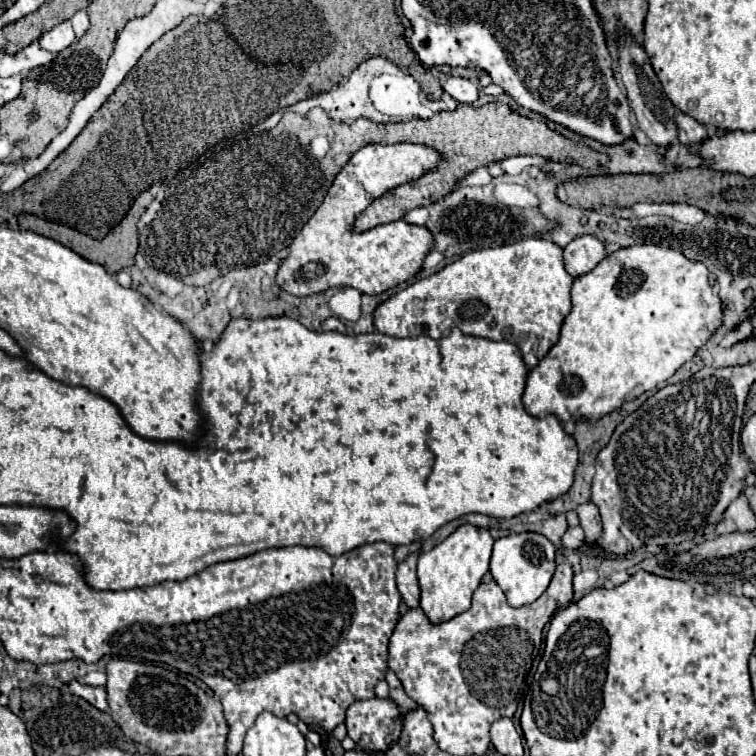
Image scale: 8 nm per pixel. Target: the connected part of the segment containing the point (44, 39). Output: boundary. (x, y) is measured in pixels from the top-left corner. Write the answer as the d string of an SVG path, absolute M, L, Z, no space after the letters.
M63 21L59 25L55 25L51 31L47 31L45 35L41 35L39 39L39 45L51 53L59 53L63 51L65 47L69 47L73 41L75 41L75 31L73 31L73 25L71 21Z

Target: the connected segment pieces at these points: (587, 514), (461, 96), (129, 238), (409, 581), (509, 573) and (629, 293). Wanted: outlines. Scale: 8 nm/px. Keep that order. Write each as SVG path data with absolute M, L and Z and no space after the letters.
M589 501L589 503L577 507L577 515L579 515L581 527L585 531L585 539L589 543L599 543L601 533L603 533L603 527L601 527L601 515L599 515L597 507Z
M453 75L447 77L447 81L443 83L443 91L449 93L461 105L471 105L479 97L479 85L475 81L463 79L463 77L453 77Z
M129 209L129 213L135 215L125 215L125 219L115 225L105 239L91 239L81 233L57 233L57 241L75 253L79 253L83 259L91 263L101 263L107 267L111 275L117 271L131 267L135 253L137 253L137 221L143 215L143 211Z
M411 553L403 563L399 563L397 567L397 589L403 597L403 603L409 609L417 609L419 607L419 583L417 575L415 575L415 565L417 565L417 555L419 553Z
M511 533L495 541L489 571L495 583L503 589L511 607L529 605L547 589L555 573L555 547L547 537L539 533Z
M635 245L635 247L625 247L625 249L619 249L611 255L607 255L591 273L581 275L581 277L575 279L573 289L571 289L571 303L573 303L573 309L563 321L559 341L553 345L553 349L547 353L547 357L535 369L531 369L529 375L527 375L527 387L525 387L523 403L525 403L527 413L531 413L535 417L545 417L547 413L555 413L563 421L569 419L569 417L595 421L597 417L609 415L611 411L619 409L623 403L637 399L641 393L651 391L653 387L657 387L659 383L663 383L671 375L675 375L681 369L681 365L687 363L697 353L697 349L701 345L705 345L705 341L721 327L721 321L723 321L721 299L715 293L713 285L709 283L709 269L705 269L705 265L701 265L701 261L689 261L677 249L665 249L665 247L659 247L659 245Z

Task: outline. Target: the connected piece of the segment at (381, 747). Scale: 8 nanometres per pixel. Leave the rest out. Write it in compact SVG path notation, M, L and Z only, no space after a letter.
M363 699L347 709L347 733L359 749L385 753L401 739L401 711L393 699Z

